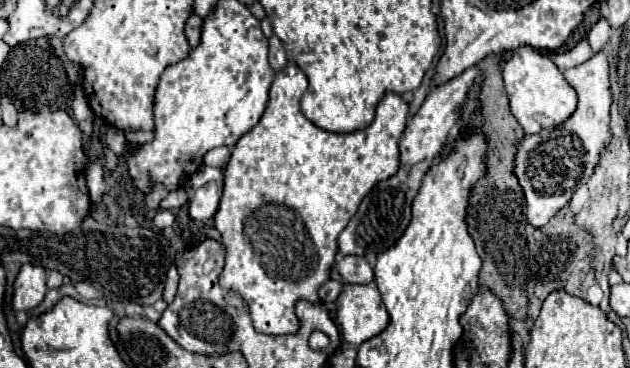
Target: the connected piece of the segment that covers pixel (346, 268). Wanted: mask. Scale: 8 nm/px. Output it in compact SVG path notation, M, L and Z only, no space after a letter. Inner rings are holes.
M346 255L336 263L336 269L346 283L372 283L374 281L374 271L364 257Z

